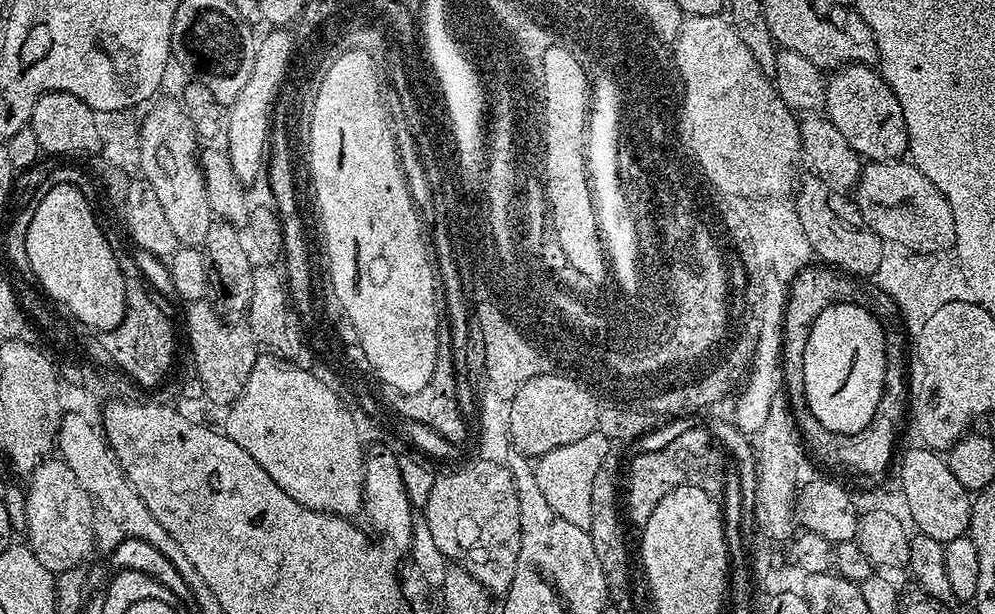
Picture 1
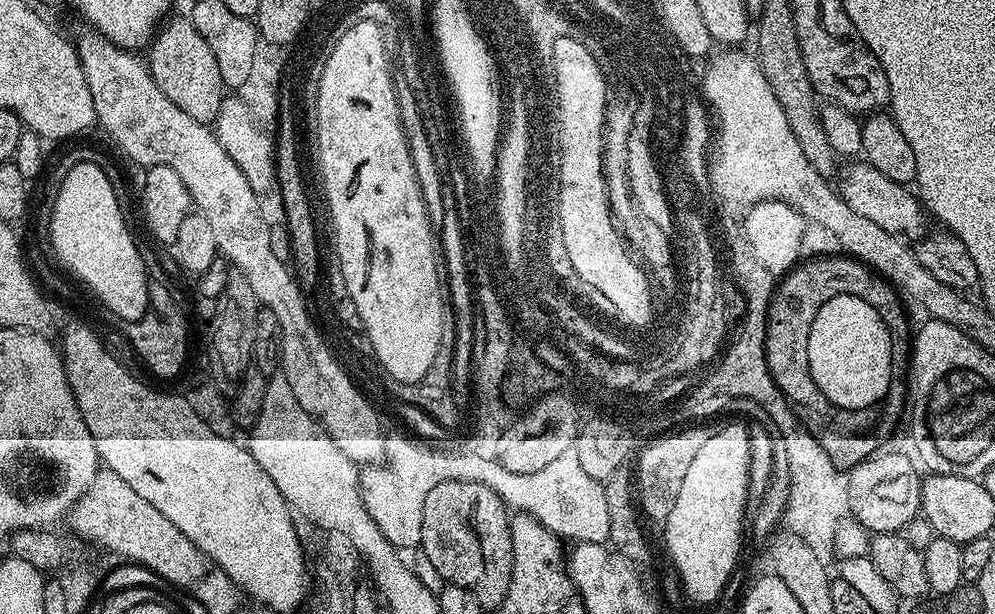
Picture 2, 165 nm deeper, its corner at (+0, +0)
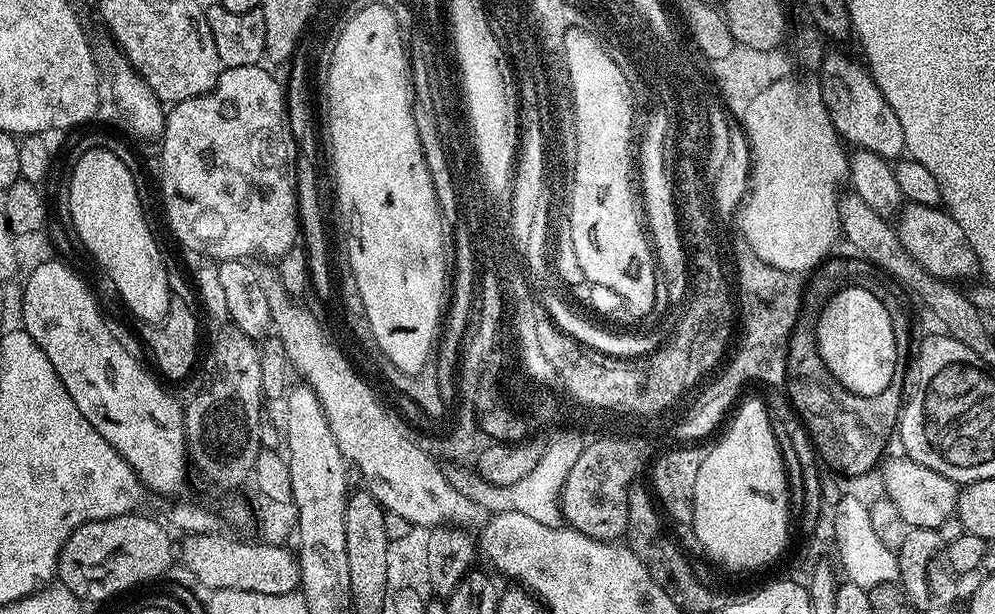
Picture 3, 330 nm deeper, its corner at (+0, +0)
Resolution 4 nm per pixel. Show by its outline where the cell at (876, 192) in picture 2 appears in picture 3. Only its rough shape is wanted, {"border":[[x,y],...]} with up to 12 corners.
{"border":[[907,205],[904,249],[932,276],[979,271],[965,230],[941,207]]}

